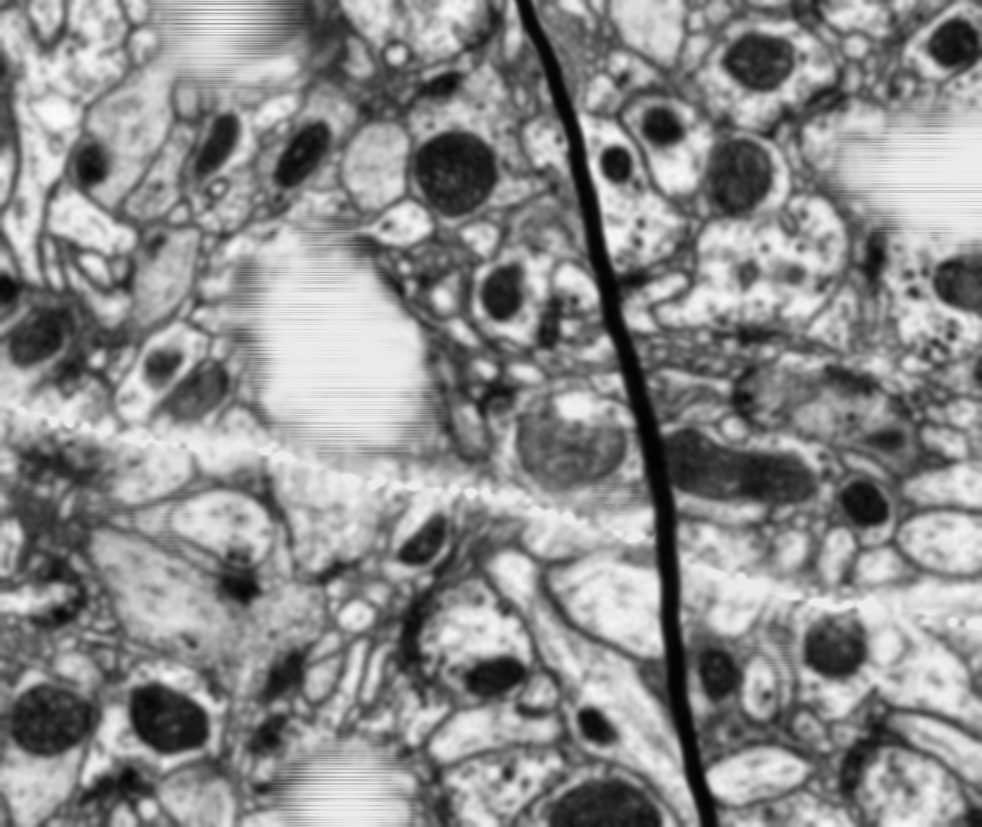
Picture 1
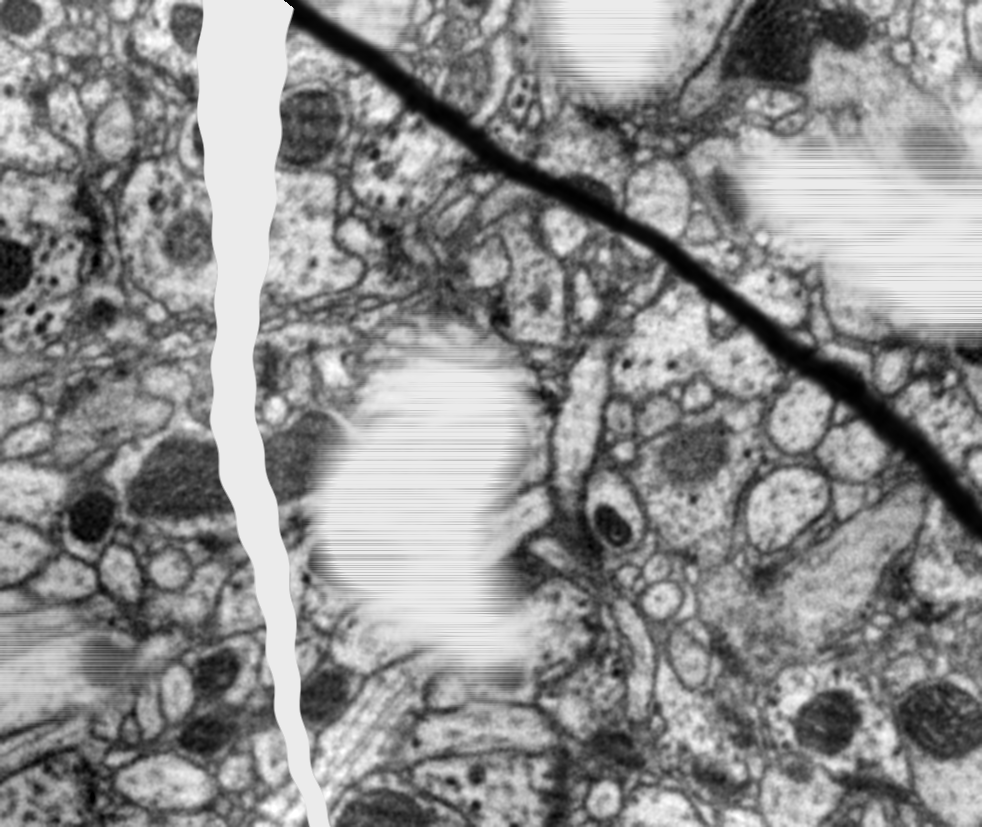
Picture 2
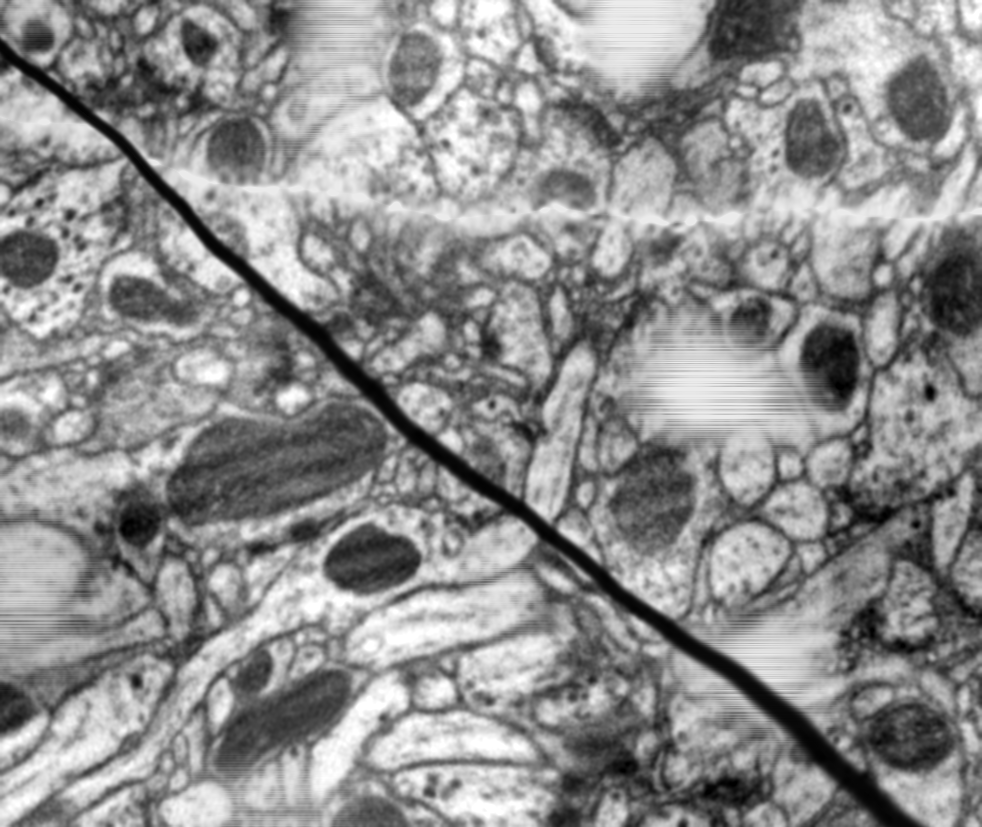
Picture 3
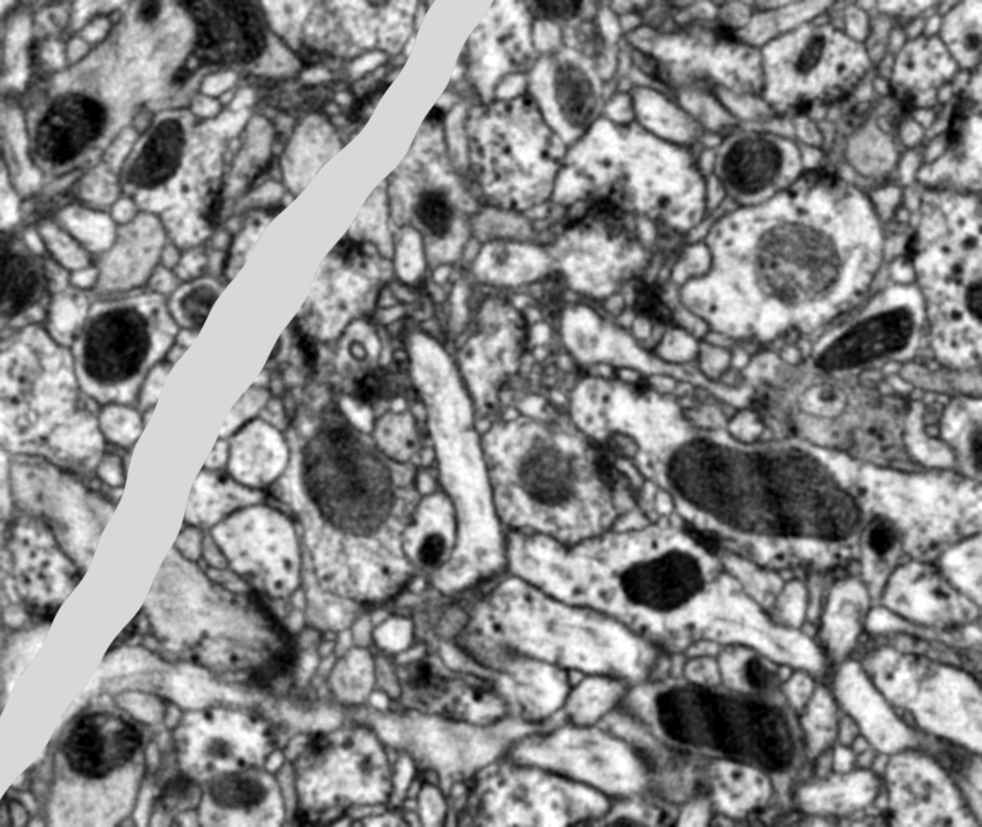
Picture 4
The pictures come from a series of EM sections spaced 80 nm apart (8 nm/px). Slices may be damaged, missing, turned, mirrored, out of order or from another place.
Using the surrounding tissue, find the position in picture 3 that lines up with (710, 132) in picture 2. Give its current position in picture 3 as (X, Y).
(700, 113)

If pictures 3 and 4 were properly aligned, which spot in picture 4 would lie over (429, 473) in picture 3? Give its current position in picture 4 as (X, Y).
(624, 501)

